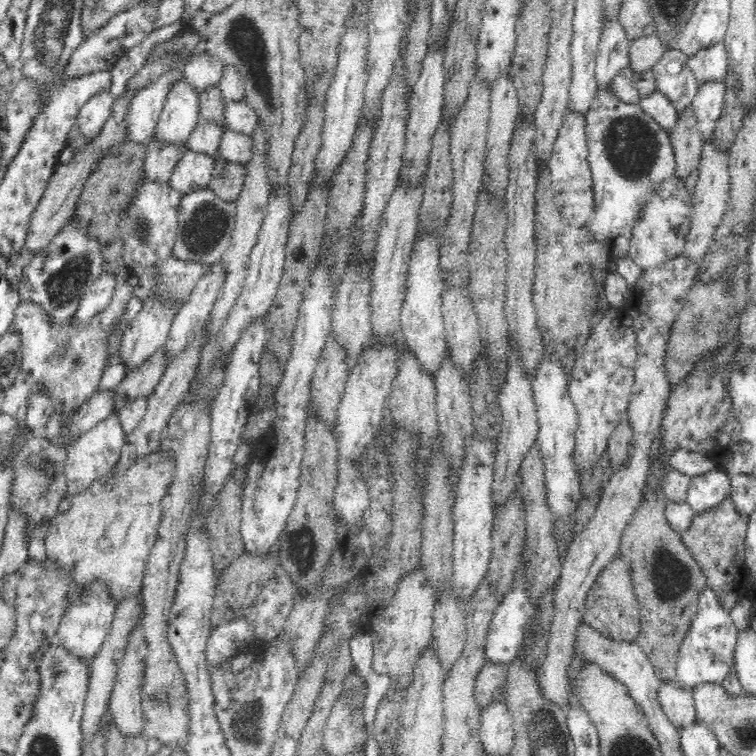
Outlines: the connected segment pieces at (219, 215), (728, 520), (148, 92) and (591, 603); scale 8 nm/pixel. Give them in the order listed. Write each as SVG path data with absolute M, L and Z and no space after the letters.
M208 186L183 193L178 209L178 236L172 254L180 260L206 260L214 265L220 262L222 254L230 246L235 228L236 205L222 200L222 197Z
M726 498L720 506L698 513L690 528L681 533L682 542L695 558L707 577L707 587L718 597L720 604L730 611L742 598L740 590L746 590L744 579L749 575L745 564L745 538L749 526L749 517L736 509L731 498Z
M179 68L164 72L160 78L138 91L130 102L124 124L127 128L127 140L137 143L149 140L156 130L162 109L166 104L166 96L170 88L184 77Z
M620 555L602 570L591 586L583 609L582 620L606 637L616 641L636 641L640 632L639 610L631 580L630 566Z

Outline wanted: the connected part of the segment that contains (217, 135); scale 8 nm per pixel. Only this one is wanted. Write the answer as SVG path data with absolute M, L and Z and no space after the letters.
M198 115L197 125L191 130L187 149L208 154L214 160L220 158L219 146L224 126Z

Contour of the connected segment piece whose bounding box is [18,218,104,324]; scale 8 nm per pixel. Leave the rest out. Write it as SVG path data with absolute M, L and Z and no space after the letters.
M70 221L63 226L62 231L40 252L44 256L42 272L32 272L32 264L23 270L23 278L18 288L22 303L33 302L41 306L51 318L53 324L62 324L71 319L80 304L82 295L94 281L103 273L103 254L100 243L86 233L75 221Z

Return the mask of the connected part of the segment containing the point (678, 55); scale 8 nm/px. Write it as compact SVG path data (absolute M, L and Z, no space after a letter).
M668 48L652 68L657 91L672 102L679 115L691 106L699 88L687 62L688 57L680 49Z

